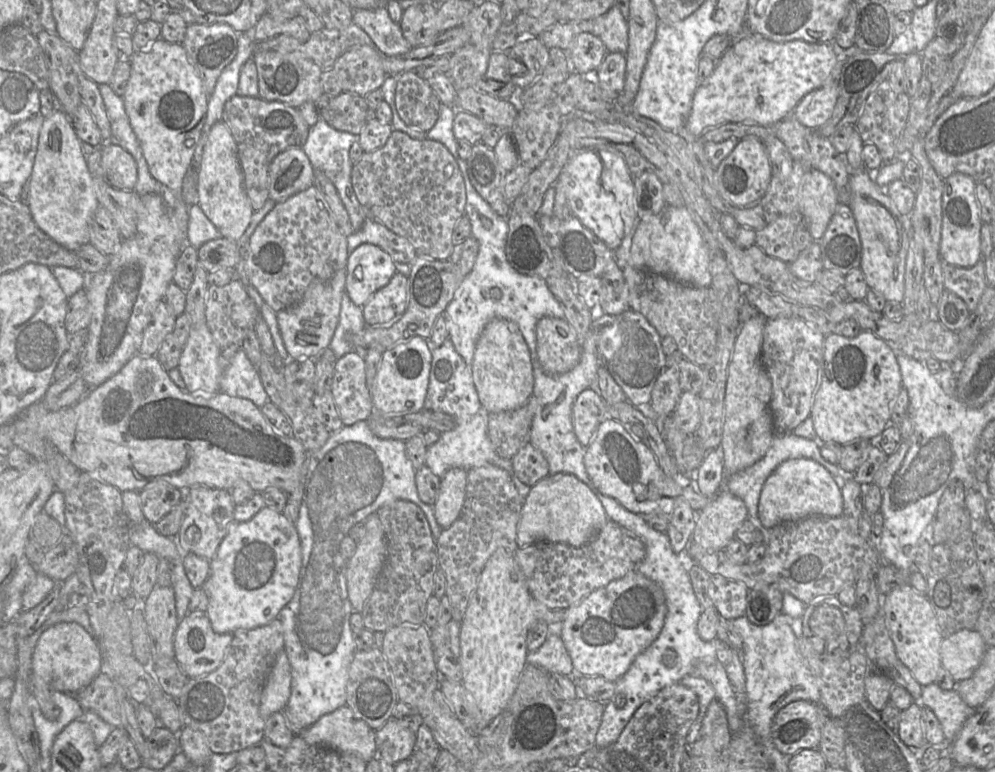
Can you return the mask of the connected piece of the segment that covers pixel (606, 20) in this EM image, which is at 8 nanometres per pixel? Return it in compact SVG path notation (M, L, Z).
M614 5L605 14L591 20L592 34L602 40L607 51L625 55L628 48L628 22L619 8Z

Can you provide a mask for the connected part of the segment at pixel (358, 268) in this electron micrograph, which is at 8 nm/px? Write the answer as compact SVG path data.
M363 243L349 254L345 292L362 307L397 272L394 260L377 245Z

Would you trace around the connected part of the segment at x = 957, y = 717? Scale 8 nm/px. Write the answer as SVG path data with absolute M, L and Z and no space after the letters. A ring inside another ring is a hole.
M935 682L922 687L920 703L937 717L949 751L964 722L974 713L974 709L961 699L954 688L943 690Z

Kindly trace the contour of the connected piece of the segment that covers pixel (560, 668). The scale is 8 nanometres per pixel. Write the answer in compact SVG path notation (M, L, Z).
M561 623L549 624L544 643L537 650L527 653L526 664L537 665L547 673L572 675L573 664L560 635Z

